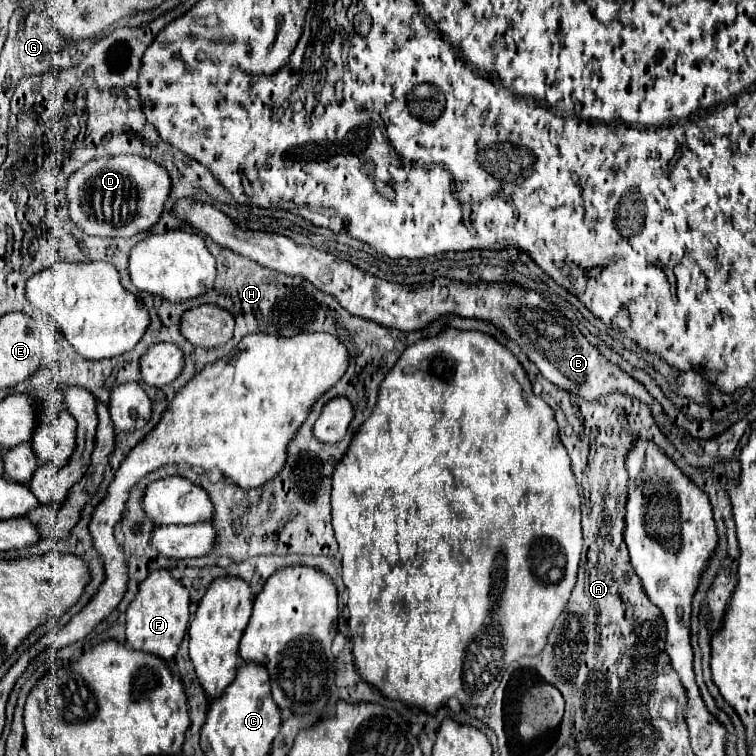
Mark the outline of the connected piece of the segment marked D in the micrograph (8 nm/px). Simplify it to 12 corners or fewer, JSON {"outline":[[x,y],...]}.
{"outline":[[100,157],[68,181],[72,221],[132,237],[170,197],[164,165]]}

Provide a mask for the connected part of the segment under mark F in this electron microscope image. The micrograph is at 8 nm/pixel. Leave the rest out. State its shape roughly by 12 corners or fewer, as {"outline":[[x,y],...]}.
{"outline":[[160,569],[126,611],[126,645],[172,661],[190,625],[186,587]]}

